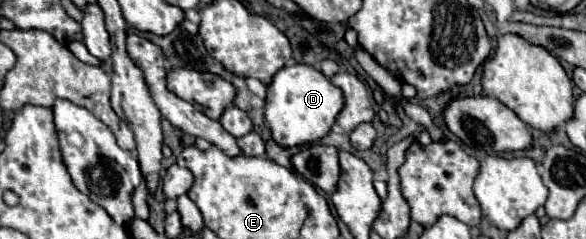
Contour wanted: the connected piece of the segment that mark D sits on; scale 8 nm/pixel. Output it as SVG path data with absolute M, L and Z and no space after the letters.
M295 63L291 67L279 69L273 81L267 85L265 123L279 147L301 147L319 141L329 133L337 113L341 111L341 105L341 89L337 89L321 71L303 63Z

